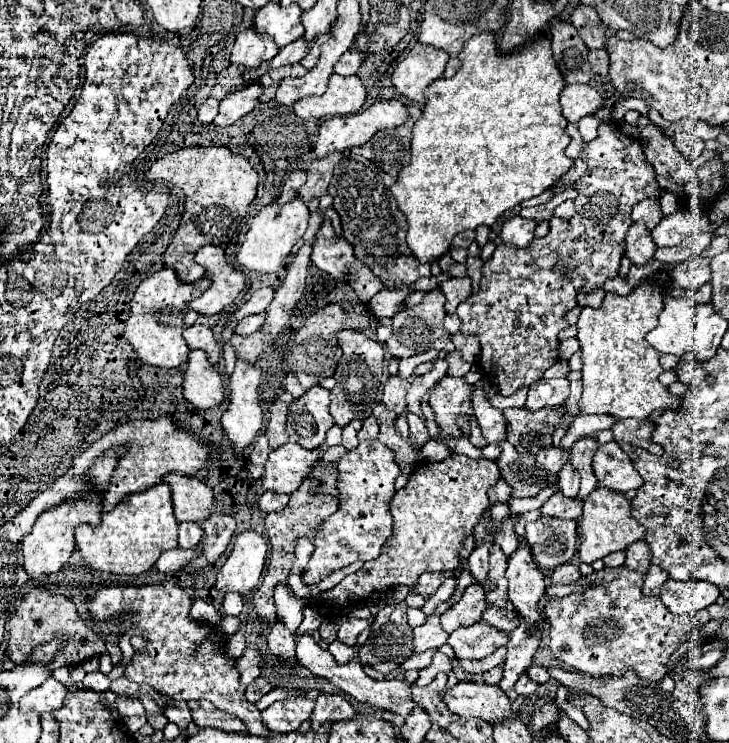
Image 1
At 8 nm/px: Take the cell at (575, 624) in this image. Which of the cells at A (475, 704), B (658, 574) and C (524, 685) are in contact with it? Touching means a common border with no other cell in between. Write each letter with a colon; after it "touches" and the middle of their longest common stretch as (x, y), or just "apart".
A: apart
B: touches (643, 592)
C: apart

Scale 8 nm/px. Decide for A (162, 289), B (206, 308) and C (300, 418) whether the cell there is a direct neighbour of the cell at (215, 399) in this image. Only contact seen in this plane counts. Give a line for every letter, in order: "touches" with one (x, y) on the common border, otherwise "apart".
A: touches (188, 359)
B: apart
C: apart

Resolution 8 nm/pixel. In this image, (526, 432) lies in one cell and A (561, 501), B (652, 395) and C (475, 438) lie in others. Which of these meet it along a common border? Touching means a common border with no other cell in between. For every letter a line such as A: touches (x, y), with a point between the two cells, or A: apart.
A: apart
B: apart
C: apart

